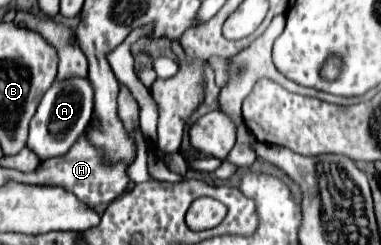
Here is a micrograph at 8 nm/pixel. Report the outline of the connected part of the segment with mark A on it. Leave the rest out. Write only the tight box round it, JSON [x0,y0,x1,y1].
[28,78,92,162]

